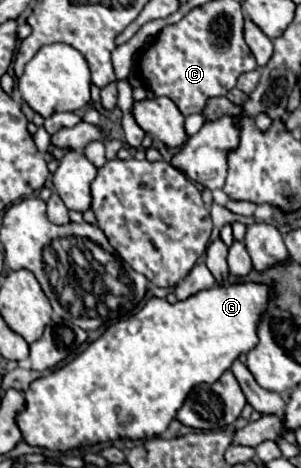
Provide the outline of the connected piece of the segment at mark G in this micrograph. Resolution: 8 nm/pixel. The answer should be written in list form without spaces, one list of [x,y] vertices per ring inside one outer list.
[[[232,284],[202,290],[176,304],[168,304],[160,298],[148,300],[140,312],[110,326],[72,362],[30,384],[24,394],[26,406],[16,416],[22,440],[30,446],[68,452],[108,440],[146,440],[162,434],[174,420],[176,410],[182,406],[192,386],[216,382],[240,354],[256,346],[256,322],[268,306],[268,298],[268,286],[264,284]]]

